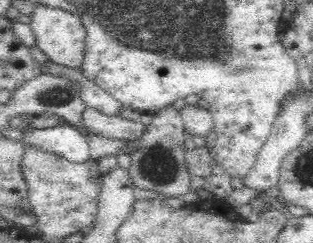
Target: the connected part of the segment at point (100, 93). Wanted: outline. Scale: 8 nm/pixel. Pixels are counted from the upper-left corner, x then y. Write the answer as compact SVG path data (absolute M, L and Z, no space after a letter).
M50 61L41 63L41 69L43 69L43 73L61 73L79 81L83 85L81 97L85 99L86 106L102 112L105 116L117 116L124 109L119 100L113 98L113 95L87 80L81 70L65 68Z

